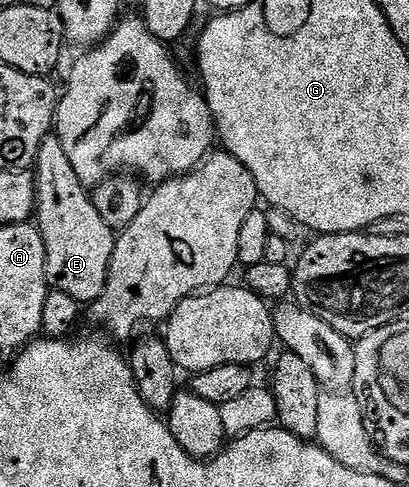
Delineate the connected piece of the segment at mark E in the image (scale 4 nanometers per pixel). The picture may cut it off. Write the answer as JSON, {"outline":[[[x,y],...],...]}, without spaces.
{"outline":[[[57,135],[47,136],[38,152],[34,173],[36,193],[36,227],[46,247],[45,283],[53,290],[61,290],[83,306],[93,305],[104,294],[112,250],[116,239],[115,229],[100,218],[87,185],[80,182],[68,154],[60,146]]]}

